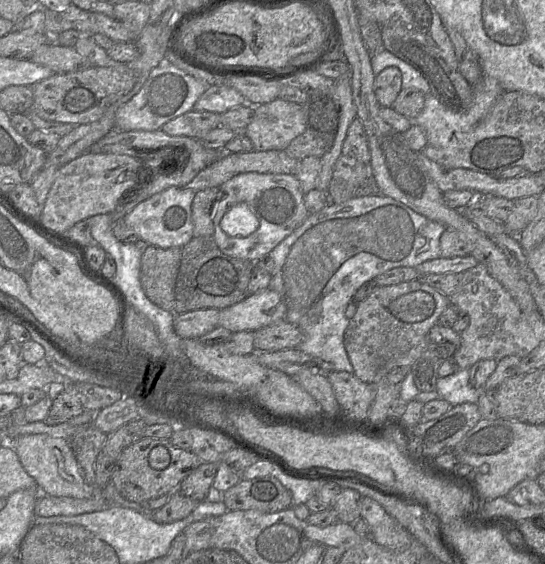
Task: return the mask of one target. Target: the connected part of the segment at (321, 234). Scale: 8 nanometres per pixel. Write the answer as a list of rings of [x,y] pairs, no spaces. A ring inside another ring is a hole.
[[[382,194],[372,196],[353,197],[343,203],[328,203],[322,210],[315,214],[309,214],[290,235],[284,238],[269,253],[272,257],[275,270],[271,281],[271,288],[275,290],[286,305],[286,315],[284,320],[298,327],[304,335],[302,342],[297,346],[302,352],[316,356],[333,365],[333,370],[353,373],[353,366],[349,360],[344,346],[344,333],[348,326],[349,319],[345,315],[347,305],[353,300],[355,292],[367,281],[372,280],[380,274],[396,267],[414,267],[422,263],[441,257],[440,237],[445,231],[445,227],[425,216],[415,212],[407,205]]]

